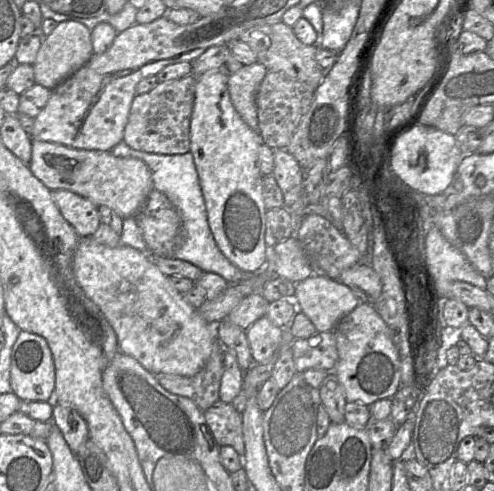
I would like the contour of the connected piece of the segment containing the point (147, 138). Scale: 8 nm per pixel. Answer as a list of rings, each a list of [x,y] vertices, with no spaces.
[[[193,74],[158,82],[149,92],[132,100],[123,140],[138,151],[156,154],[184,154],[190,150],[190,120],[194,104],[196,77]]]

